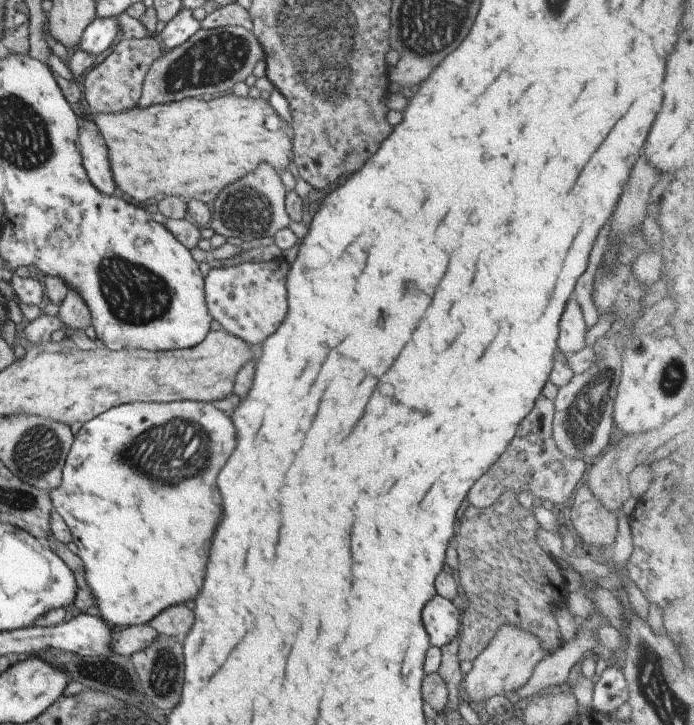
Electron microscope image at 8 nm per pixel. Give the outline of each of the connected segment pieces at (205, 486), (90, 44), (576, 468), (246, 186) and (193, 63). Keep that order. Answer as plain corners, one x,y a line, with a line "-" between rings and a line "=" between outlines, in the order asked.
174,401
171,403
147,403
133,402
123,404
92,418
80,428
74,442
72,443
70,454
66,457
63,466
61,483
58,488
50,490
50,500
53,510
58,512
64,522
70,528
72,542
78,547
78,556
84,564
84,576
90,586
90,592
96,600
96,608
100,612
102,620
112,628
132,627
149,623
160,612
166,610
172,604
188,602
196,598
196,594
202,588
202,578
204,578
204,568
208,562
208,550
210,550
210,540
214,534
214,528
220,518
220,496
216,488
216,474
222,468
222,464
228,460
230,452
234,450
236,440
234,440
234,426
232,420
218,410
213,403
204,401
=
114,16
110,18
95,18
82,34
82,40
77,50
90,54
102,54
108,50
118,34
118,22
=
541,395
528,416
520,422
518,430
510,440
508,448
500,455
488,472
478,478
468,494
468,502
476,508
488,508
506,491
529,490
534,496
550,500
558,509
565,510
566,502
571,503
575,489
584,481
588,466
582,458
570,458
558,448
552,436
554,402
=
260,164
256,172
250,172
240,180
228,184
211,204
210,226
216,234
222,234
224,238
235,242
250,242
256,238
274,236
278,230
288,228
291,220
286,212
287,191
280,179
280,175
270,164
=
239,26
217,29
200,29
184,44
165,50
150,67
143,84
138,108
157,104
180,102
184,98
201,98
204,94
214,96
232,92
234,84
244,82
254,66
264,59
263,47
253,32

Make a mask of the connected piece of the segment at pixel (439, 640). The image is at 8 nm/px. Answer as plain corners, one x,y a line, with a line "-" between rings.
434,596
422,610
422,620
430,636
430,644
442,648
460,633
461,624
458,611
451,600

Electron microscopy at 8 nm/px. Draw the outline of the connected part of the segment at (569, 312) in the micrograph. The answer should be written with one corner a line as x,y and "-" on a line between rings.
570,300
566,310
564,310
562,322
560,322
560,338
558,338
557,350
565,356
582,350
586,346
586,330
580,305
578,302

